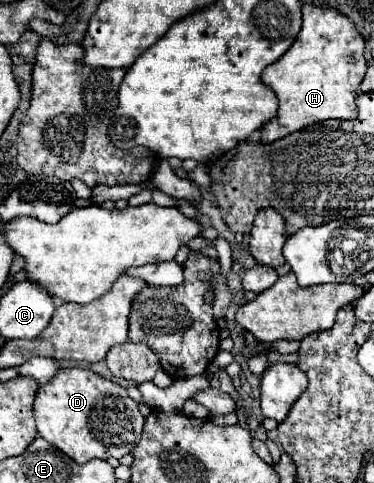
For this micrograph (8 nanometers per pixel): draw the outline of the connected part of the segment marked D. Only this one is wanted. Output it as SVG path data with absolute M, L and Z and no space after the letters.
M63 368L55 374L55 378L41 386L33 404L35 412L35 422L37 422L37 432L41 438L51 442L55 448L59 448L63 454L73 458L79 464L85 464L93 458L121 458L129 454L137 442L141 440L141 430L143 430L143 416L137 408L137 402L131 400L125 392L123 386L97 376L91 370L83 368Z

